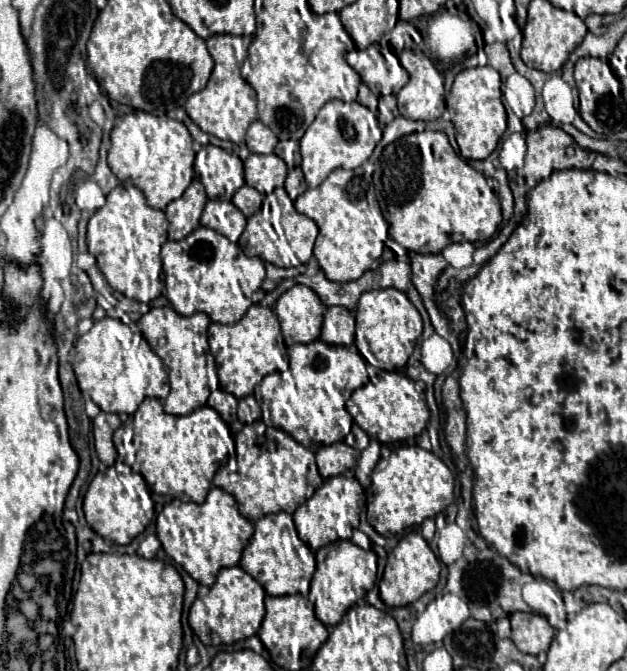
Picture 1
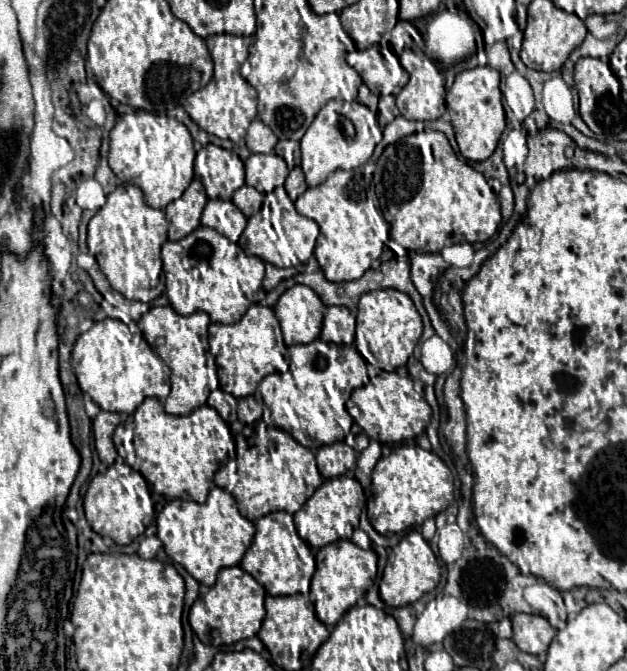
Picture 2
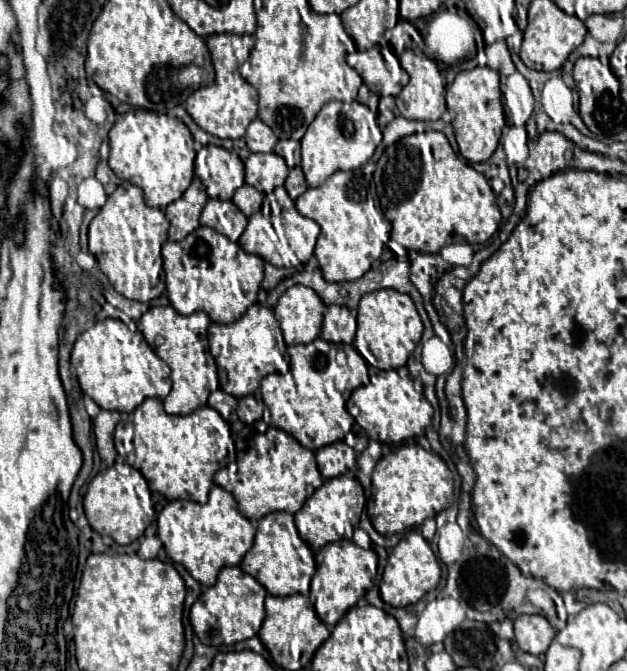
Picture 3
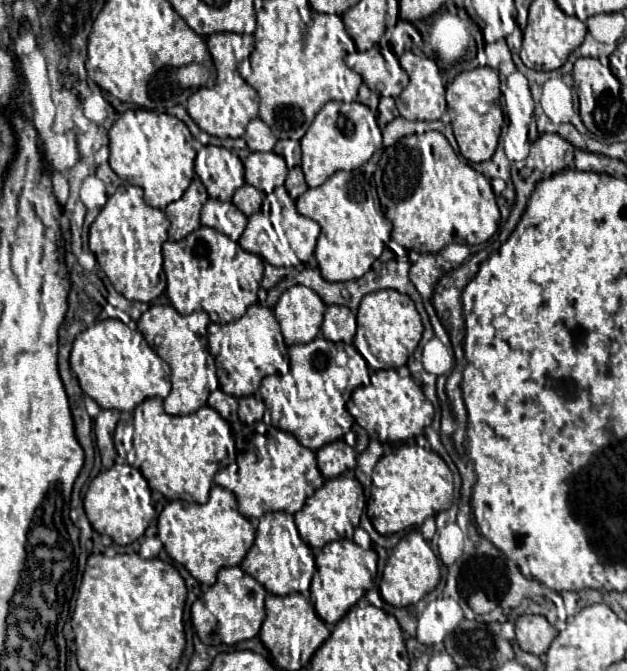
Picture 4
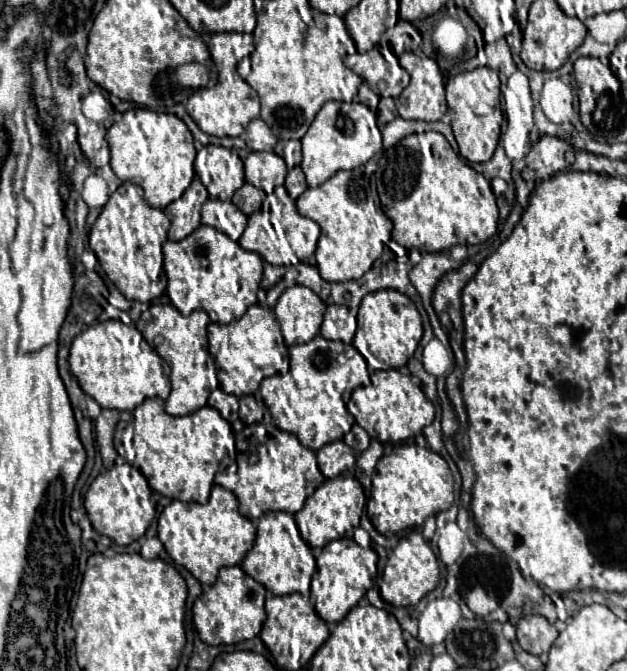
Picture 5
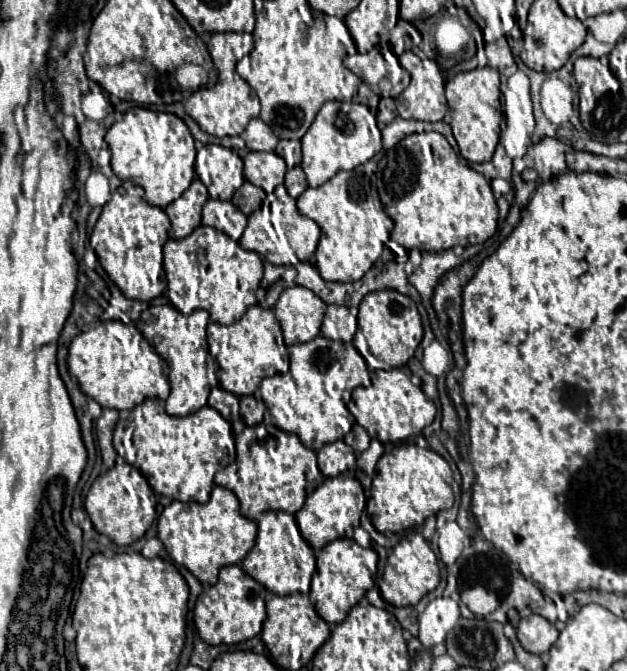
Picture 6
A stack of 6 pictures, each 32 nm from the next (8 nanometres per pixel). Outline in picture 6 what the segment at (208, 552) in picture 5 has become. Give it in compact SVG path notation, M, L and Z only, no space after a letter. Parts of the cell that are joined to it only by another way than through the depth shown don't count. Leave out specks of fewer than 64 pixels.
M214 486L206 504L198 502L172 502L157 519L158 538L168 554L180 566L186 566L202 584L216 584L216 576L222 566L238 564L254 546L257 525L242 516L240 502L234 492L222 486Z

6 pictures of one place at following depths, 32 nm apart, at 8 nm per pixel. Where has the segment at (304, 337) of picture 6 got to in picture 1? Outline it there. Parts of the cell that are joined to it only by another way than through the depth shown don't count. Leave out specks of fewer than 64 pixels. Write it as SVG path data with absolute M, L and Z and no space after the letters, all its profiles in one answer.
M296 284L278 298L274 312L280 320L285 344L292 346L314 342L320 336L326 306L312 288Z

